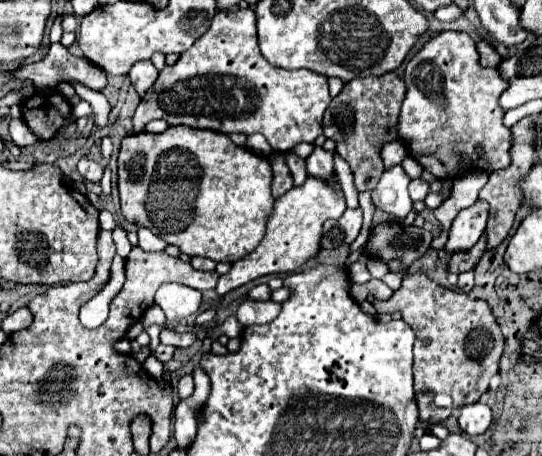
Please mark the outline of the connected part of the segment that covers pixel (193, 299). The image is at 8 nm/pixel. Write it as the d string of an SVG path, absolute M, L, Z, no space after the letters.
M164 283L158 287L154 301L166 313L166 321L174 323L174 321L184 321L186 317L194 315L200 309L202 293L186 285Z

